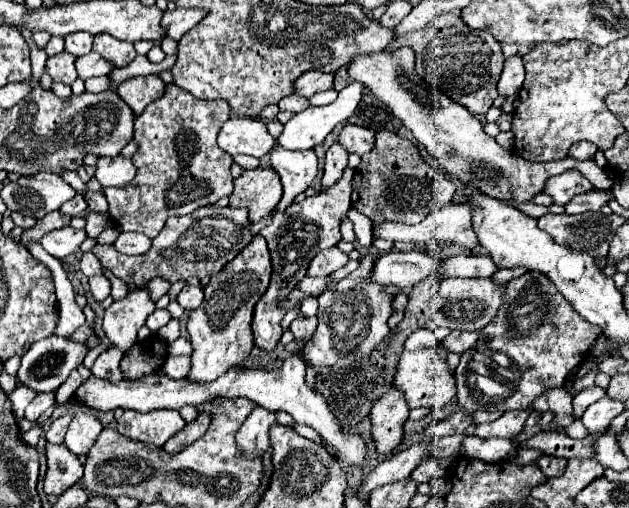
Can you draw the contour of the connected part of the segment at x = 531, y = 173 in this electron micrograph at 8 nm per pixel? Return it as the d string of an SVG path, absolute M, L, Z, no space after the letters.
M397 48L395 52L383 50L377 54L357 54L349 62L347 72L353 80L365 84L365 88L369 88L371 94L379 102L383 102L403 122L405 128L411 130L415 140L419 140L433 154L443 170L447 170L451 176L457 176L463 184L485 192L491 198L517 204L531 202L537 194L543 192L545 182L551 176L563 174L573 168L589 174L589 182L599 190L607 190L613 184L611 174L591 160L581 162L573 156L567 156L563 160L541 164L529 162L499 146L495 138L483 132L483 124L479 118L475 118L461 104L449 100L449 96L441 94L415 72L415 54L411 48Z

